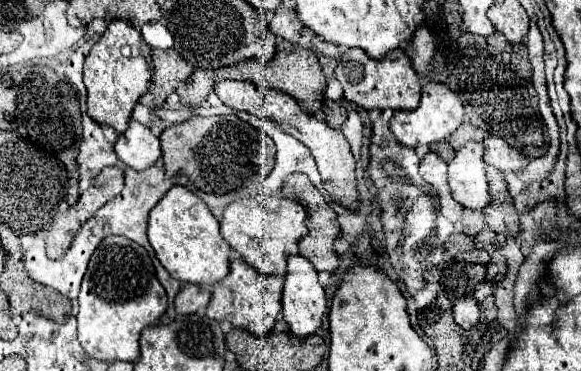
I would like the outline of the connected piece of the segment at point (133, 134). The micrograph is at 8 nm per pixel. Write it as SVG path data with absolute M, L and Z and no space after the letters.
M130 121L126 133L122 133L114 145L118 159L132 167L134 171L144 171L148 167L152 167L162 151L160 151L160 141L156 135L152 135L152 131L144 125L140 125L138 121Z

